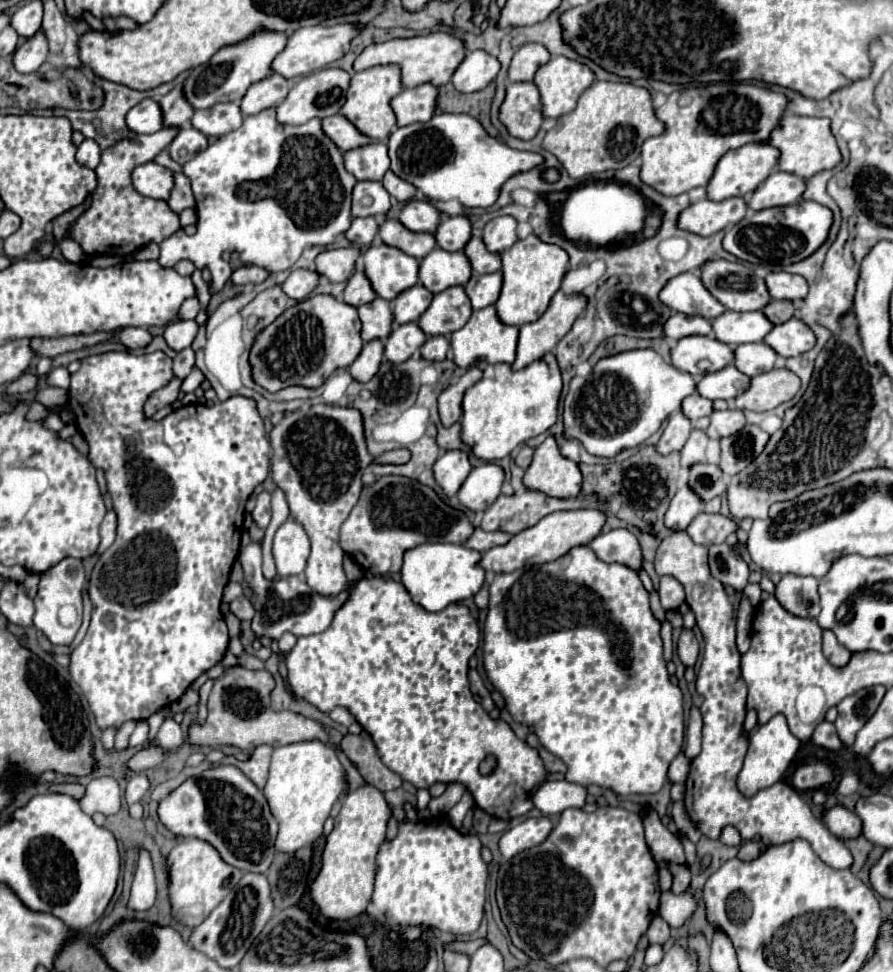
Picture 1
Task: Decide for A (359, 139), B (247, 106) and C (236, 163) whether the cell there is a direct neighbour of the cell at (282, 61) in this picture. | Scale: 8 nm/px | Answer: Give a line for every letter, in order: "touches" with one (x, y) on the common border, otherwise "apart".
A: apart
B: touches (283, 75)
C: apart

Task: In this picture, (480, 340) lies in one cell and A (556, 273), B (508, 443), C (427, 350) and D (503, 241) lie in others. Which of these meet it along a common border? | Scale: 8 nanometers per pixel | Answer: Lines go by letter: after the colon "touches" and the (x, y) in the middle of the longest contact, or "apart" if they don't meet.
A: touches (503, 321)
B: touches (500, 362)
C: touches (449, 345)
D: apart

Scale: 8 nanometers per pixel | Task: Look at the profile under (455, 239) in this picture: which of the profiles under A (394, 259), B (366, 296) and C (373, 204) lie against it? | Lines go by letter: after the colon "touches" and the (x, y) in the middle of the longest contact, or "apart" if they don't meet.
A: apart
B: apart
C: apart

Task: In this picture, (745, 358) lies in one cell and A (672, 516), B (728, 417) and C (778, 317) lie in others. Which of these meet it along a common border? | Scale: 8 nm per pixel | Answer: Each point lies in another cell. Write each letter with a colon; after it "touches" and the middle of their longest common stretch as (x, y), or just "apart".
A: apart
B: apart
C: apart

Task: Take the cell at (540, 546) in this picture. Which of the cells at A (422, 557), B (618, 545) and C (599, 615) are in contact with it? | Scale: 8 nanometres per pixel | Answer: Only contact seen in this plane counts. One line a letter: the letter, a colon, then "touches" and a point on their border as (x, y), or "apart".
A: touches (481, 565)
B: touches (594, 538)
C: touches (541, 563)

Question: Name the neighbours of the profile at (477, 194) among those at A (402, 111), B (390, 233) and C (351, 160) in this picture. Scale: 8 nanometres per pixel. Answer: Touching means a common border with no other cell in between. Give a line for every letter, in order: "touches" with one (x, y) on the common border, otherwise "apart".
A: touches (416, 122)
B: apart
C: touches (388, 155)

